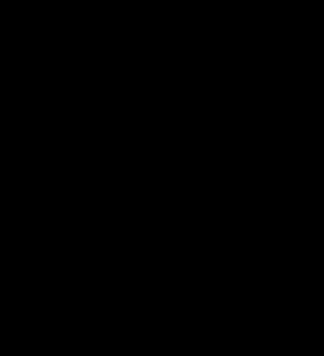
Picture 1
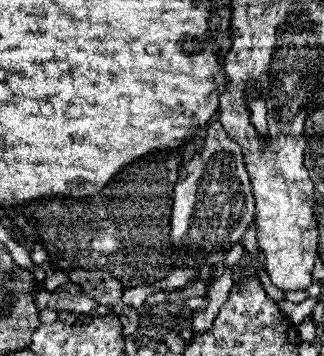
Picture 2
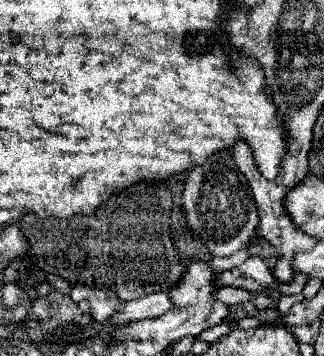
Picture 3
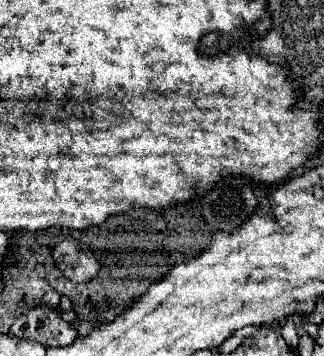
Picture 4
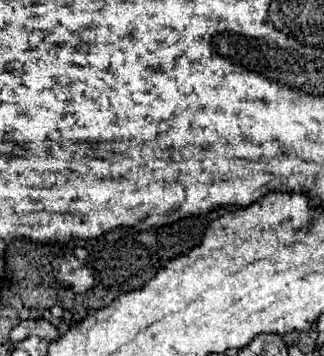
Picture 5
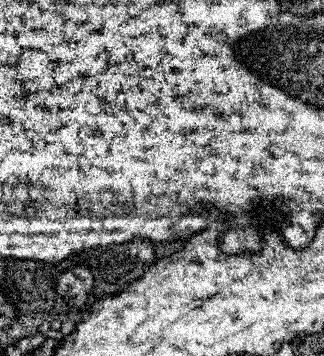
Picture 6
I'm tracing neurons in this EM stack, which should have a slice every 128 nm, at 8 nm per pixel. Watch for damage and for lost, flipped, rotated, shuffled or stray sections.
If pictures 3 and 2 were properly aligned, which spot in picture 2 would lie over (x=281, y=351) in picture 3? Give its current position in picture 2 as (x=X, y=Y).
(x=282, y=354)

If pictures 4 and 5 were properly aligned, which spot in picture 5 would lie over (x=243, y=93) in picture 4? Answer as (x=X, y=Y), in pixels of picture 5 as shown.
(x=243, y=90)

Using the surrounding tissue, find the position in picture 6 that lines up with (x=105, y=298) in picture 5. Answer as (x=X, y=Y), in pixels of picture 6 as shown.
(x=107, y=295)

